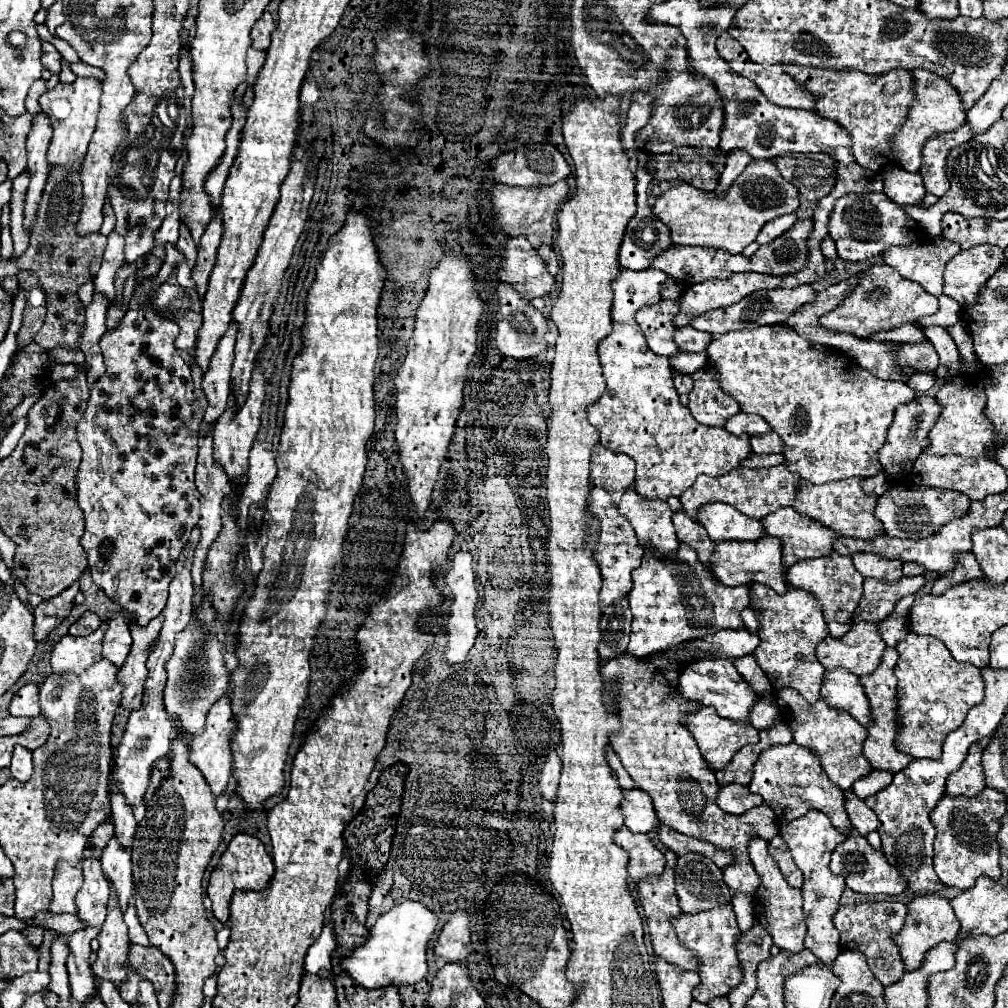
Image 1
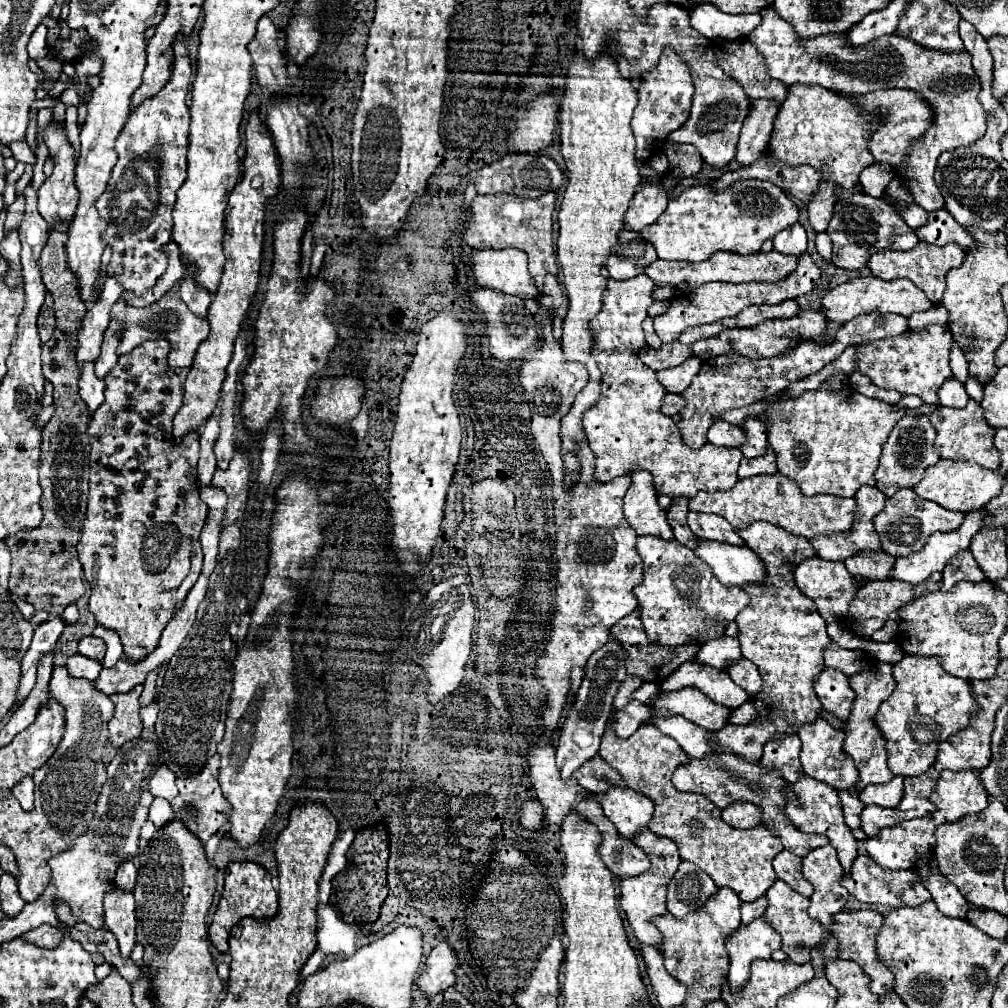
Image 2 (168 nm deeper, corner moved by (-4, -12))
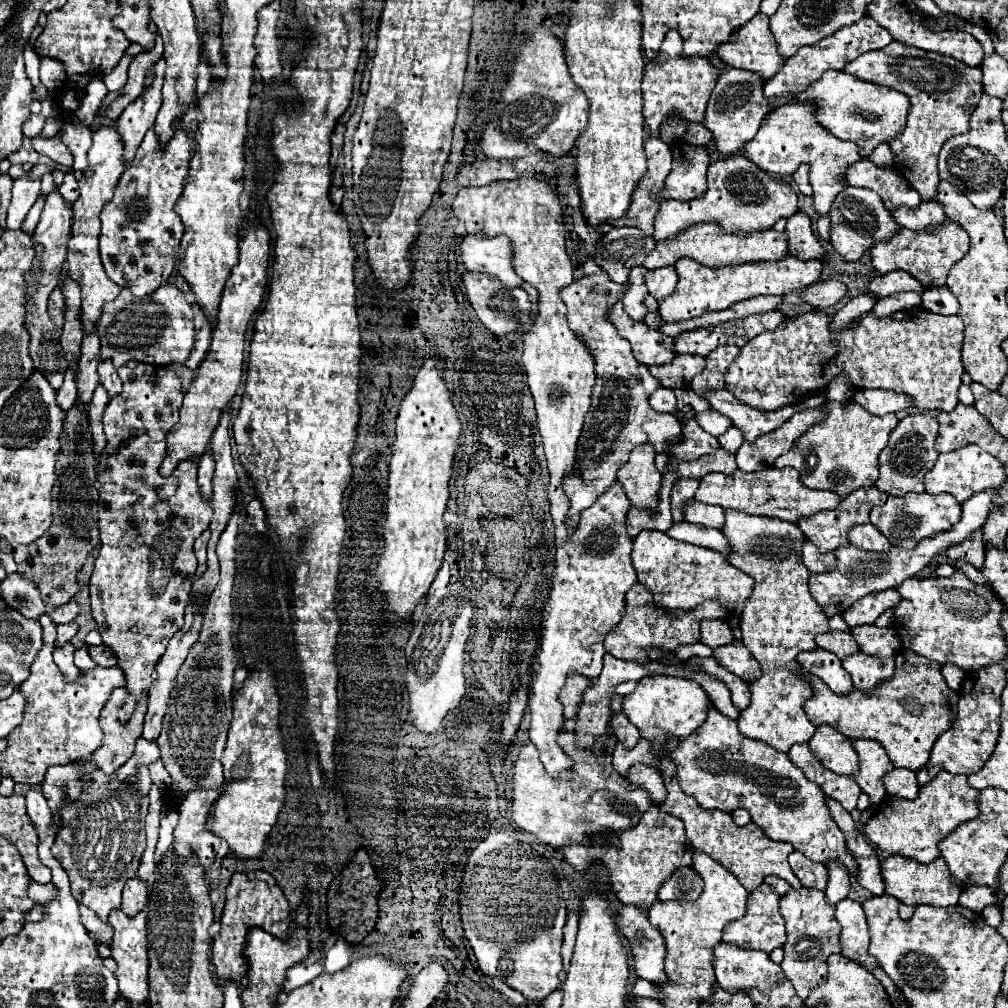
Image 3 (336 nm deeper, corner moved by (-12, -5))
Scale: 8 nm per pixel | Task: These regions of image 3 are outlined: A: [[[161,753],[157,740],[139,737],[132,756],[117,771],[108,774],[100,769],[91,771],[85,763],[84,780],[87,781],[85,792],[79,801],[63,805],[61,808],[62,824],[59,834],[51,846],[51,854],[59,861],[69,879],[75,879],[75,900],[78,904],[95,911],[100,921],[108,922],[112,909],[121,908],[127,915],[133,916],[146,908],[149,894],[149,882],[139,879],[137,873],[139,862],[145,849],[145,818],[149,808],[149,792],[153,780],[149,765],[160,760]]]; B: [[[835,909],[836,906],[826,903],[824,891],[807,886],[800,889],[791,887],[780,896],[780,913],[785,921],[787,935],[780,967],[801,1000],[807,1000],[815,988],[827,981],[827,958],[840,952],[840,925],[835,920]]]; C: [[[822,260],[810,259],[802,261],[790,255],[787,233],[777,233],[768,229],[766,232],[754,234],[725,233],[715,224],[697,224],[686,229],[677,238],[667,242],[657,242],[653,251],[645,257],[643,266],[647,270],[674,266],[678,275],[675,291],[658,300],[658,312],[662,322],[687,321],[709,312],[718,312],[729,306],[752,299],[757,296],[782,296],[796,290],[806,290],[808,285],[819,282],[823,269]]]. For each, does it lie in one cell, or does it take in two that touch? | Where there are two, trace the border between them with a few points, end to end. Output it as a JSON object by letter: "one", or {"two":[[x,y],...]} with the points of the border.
{"A":{"two":[[135,875],[129,877],[122,886],[120,907]]},"B":"one","C":{"two":[[790,255],[777,261],[747,262],[719,268],[711,268],[683,257],[673,265]]}}

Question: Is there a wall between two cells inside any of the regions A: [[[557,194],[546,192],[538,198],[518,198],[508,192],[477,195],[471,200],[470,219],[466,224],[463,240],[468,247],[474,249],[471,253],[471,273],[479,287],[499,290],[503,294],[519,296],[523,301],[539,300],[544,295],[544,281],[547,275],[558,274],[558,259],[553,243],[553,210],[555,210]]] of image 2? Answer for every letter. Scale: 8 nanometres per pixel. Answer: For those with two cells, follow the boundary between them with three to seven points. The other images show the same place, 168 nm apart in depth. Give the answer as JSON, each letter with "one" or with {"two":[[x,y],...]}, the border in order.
{"A":{"two":[[474,249],[502,249],[505,247],[521,249],[526,254],[528,272],[540,295]]}}

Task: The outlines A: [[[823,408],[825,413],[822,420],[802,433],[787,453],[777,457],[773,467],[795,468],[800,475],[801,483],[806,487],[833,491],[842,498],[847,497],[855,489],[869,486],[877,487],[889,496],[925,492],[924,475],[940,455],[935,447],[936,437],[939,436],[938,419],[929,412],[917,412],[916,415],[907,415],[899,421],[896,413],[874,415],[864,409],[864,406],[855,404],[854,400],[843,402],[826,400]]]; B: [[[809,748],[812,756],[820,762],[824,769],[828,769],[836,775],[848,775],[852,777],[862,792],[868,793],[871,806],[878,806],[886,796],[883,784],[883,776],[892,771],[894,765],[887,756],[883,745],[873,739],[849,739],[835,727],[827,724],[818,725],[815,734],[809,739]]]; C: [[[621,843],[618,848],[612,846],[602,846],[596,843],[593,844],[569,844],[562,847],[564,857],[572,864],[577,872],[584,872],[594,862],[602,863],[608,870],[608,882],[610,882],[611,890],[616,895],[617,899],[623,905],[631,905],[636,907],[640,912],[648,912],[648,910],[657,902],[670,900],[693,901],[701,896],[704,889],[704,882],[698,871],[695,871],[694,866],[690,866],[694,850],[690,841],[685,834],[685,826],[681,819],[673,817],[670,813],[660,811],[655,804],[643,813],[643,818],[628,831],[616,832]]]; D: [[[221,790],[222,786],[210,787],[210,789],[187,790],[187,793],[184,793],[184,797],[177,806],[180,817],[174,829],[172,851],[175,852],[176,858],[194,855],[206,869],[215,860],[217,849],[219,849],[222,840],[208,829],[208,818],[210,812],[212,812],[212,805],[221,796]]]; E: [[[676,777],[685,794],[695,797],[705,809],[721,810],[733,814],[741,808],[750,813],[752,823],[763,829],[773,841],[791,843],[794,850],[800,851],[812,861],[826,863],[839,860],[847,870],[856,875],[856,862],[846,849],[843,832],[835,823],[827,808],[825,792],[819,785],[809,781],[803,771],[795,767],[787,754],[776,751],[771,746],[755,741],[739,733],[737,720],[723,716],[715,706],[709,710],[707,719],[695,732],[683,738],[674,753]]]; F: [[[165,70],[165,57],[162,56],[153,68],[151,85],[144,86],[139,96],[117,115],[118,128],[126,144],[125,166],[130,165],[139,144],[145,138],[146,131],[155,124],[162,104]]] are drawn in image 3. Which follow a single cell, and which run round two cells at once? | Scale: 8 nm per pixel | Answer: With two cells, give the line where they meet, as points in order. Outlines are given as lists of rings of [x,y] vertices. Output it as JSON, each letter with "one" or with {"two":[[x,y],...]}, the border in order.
{"A":{"two":[[898,420],[890,433],[888,442],[879,453],[879,471],[874,486]]},"B":{"two":[[852,739],[851,744],[858,757],[859,768],[851,776]]},"C":{"two":[[689,865],[681,865],[661,885],[657,891],[658,899]]},"D":"one","E":"one","F":"one"}

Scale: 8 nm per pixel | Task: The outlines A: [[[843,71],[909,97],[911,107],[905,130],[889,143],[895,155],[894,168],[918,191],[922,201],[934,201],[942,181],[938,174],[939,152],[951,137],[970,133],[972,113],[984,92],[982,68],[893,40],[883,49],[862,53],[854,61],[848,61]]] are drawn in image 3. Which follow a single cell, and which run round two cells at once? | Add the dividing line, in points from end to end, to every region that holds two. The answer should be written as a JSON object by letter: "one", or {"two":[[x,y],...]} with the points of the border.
{"A":"one"}

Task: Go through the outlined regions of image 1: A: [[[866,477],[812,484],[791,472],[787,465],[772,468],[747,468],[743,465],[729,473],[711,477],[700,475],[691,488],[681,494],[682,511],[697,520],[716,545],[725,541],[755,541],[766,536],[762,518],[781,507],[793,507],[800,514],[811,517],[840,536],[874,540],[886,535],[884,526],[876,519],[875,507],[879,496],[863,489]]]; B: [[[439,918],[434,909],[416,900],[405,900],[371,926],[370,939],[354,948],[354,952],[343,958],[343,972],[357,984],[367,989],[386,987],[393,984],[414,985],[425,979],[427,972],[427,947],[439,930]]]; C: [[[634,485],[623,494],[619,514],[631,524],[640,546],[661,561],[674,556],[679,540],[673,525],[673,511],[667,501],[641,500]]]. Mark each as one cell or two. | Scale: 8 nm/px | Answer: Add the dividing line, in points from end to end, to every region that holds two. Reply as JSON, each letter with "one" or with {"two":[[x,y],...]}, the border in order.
{"A":{"two":[[697,519],[699,509],[713,501],[721,501],[735,507],[744,514],[761,519]]},"B":"one","C":"one"}

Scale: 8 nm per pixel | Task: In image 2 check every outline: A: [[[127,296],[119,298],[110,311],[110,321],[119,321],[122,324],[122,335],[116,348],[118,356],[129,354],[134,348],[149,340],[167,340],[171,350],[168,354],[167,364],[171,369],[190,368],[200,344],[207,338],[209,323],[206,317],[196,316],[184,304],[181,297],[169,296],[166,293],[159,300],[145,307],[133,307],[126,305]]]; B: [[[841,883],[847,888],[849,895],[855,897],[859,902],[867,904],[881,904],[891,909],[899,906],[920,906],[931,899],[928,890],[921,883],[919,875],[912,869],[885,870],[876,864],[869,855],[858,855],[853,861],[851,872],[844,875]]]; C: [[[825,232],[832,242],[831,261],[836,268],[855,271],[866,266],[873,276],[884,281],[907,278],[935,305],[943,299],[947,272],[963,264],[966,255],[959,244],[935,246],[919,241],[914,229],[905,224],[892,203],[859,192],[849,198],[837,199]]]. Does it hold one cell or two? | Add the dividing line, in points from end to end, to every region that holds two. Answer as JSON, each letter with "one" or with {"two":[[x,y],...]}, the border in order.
{"A":"one","B":"one","C":{"two":[[919,242],[909,250],[878,250],[866,261],[866,265]]}}

